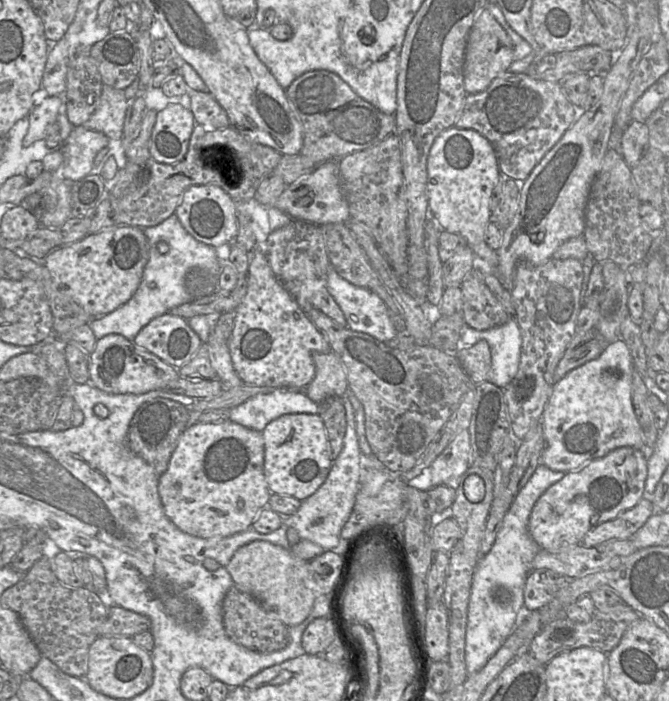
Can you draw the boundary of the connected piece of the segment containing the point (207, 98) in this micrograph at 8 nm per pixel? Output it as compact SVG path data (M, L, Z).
M195 91L190 99L190 110L196 123L207 129L223 129L230 126L226 111L209 91Z

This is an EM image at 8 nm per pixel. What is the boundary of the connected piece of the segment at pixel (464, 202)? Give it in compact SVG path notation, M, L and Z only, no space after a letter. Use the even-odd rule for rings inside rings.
M450 127L437 136L430 148L427 159L427 197L433 219L442 230L464 237L475 256L484 260L495 271L497 271L499 258L497 252L485 242L485 231L492 222L491 195L501 176L504 183L508 176L501 175L492 144L475 130Z

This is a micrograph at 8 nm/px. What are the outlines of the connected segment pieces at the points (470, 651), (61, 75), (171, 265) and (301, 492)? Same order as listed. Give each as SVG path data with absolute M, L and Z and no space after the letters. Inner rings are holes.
M542 462L537 466L525 486L515 496L492 548L477 563L472 578L466 628L465 660L468 675L481 670L521 622L525 612L526 579L532 571L533 559L541 549L528 531L531 511L539 497L566 473L554 471Z
M64 37L48 52L42 77L42 87L51 96L63 96L68 72L68 44Z
M175 213L156 226L142 229L148 241L149 258L144 267L141 282L126 303L108 314L93 318L89 322L96 339L115 333L129 340L134 340L138 332L152 319L194 299L186 286L186 277L191 270L203 270L209 276L217 278L221 271L222 261L217 255L217 249L191 236L184 229ZM159 241L168 244L169 251L167 253L161 254L157 250Z
M285 414L272 421L261 431L264 440L264 475L272 494L293 496L303 501L324 483L333 464L324 422L319 414Z

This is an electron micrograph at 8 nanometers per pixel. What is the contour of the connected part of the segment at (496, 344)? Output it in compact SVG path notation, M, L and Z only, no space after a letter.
M511 318L503 325L476 330L465 322L459 339L459 349L485 340L491 352L492 366L489 382L504 389L516 375L521 356L522 335L519 324Z

